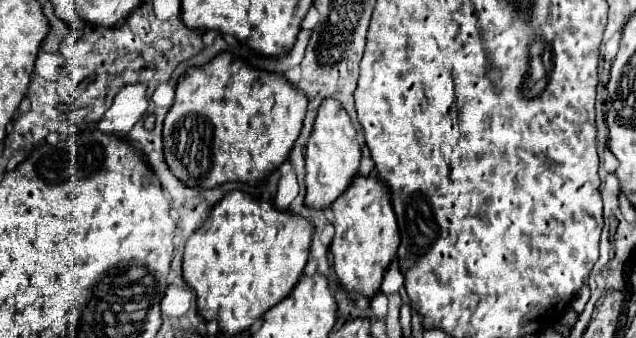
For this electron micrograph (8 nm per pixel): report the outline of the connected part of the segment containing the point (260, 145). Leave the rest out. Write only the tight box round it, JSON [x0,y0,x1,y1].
[164,52,306,190]

